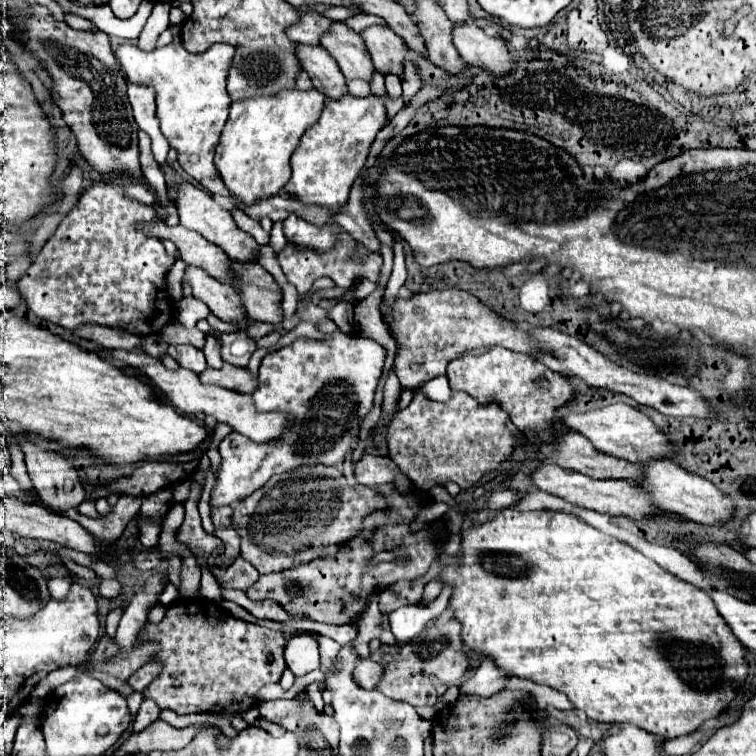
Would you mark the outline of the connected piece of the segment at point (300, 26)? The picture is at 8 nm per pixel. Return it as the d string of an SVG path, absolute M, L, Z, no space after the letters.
M311 11L307 15L301 15L301 21L287 29L287 37L301 45L319 45L323 33L331 27L331 21L323 15Z

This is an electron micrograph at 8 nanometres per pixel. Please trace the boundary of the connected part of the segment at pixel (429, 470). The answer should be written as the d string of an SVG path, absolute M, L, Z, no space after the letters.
M415 391L409 407L389 419L385 437L389 457L415 487L429 491L449 481L461 489L471 489L485 473L509 461L521 435L497 401L481 403L463 391L453 391L449 403L437 403Z

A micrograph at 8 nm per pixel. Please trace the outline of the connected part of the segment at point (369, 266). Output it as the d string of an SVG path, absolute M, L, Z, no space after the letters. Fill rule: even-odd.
M345 231L339 235L335 247L331 251L327 251L327 253L317 253L317 251L313 251L309 247L299 247L295 243L287 243L277 253L277 257L279 257L279 265L281 265L283 273L295 285L299 295L309 293L313 286L313 281L319 279L319 277L333 279L337 287L351 287L361 277L367 277L367 279L371 279L375 283L379 279L379 271L381 271L381 265L383 265L383 257L379 253L367 251L357 239L353 239ZM357 255L359 255L359 261L355 259Z

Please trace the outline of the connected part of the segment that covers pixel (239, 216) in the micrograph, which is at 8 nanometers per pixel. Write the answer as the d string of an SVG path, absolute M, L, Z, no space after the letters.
M237 209L237 211L233 211L233 219L235 219L235 223L241 231L245 231L257 241L259 245L268 245L270 241L270 234L265 233L263 229L261 229L261 225L259 225L259 221L252 219L241 209Z

